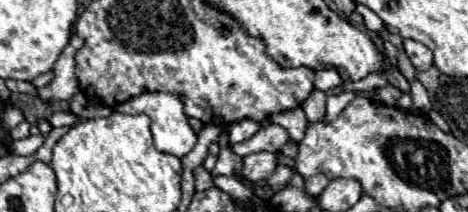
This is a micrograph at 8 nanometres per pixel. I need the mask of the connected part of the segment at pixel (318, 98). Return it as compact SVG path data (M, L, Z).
M314 90L308 100L302 104L302 110L306 112L306 118L310 122L314 120L322 120L324 112L326 112L326 94L322 90Z

